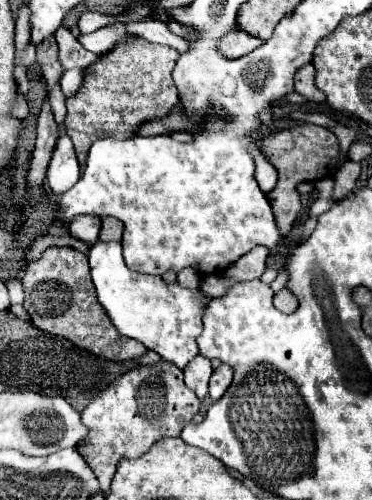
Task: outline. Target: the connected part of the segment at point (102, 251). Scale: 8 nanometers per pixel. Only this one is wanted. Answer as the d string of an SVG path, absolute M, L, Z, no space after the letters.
M96 243L90 249L88 259L98 299L120 335L140 341L146 349L156 351L162 359L180 369L200 353L196 337L202 333L202 315L208 303L206 297L196 297L178 283L168 285L162 277L130 271L122 259L120 243Z

